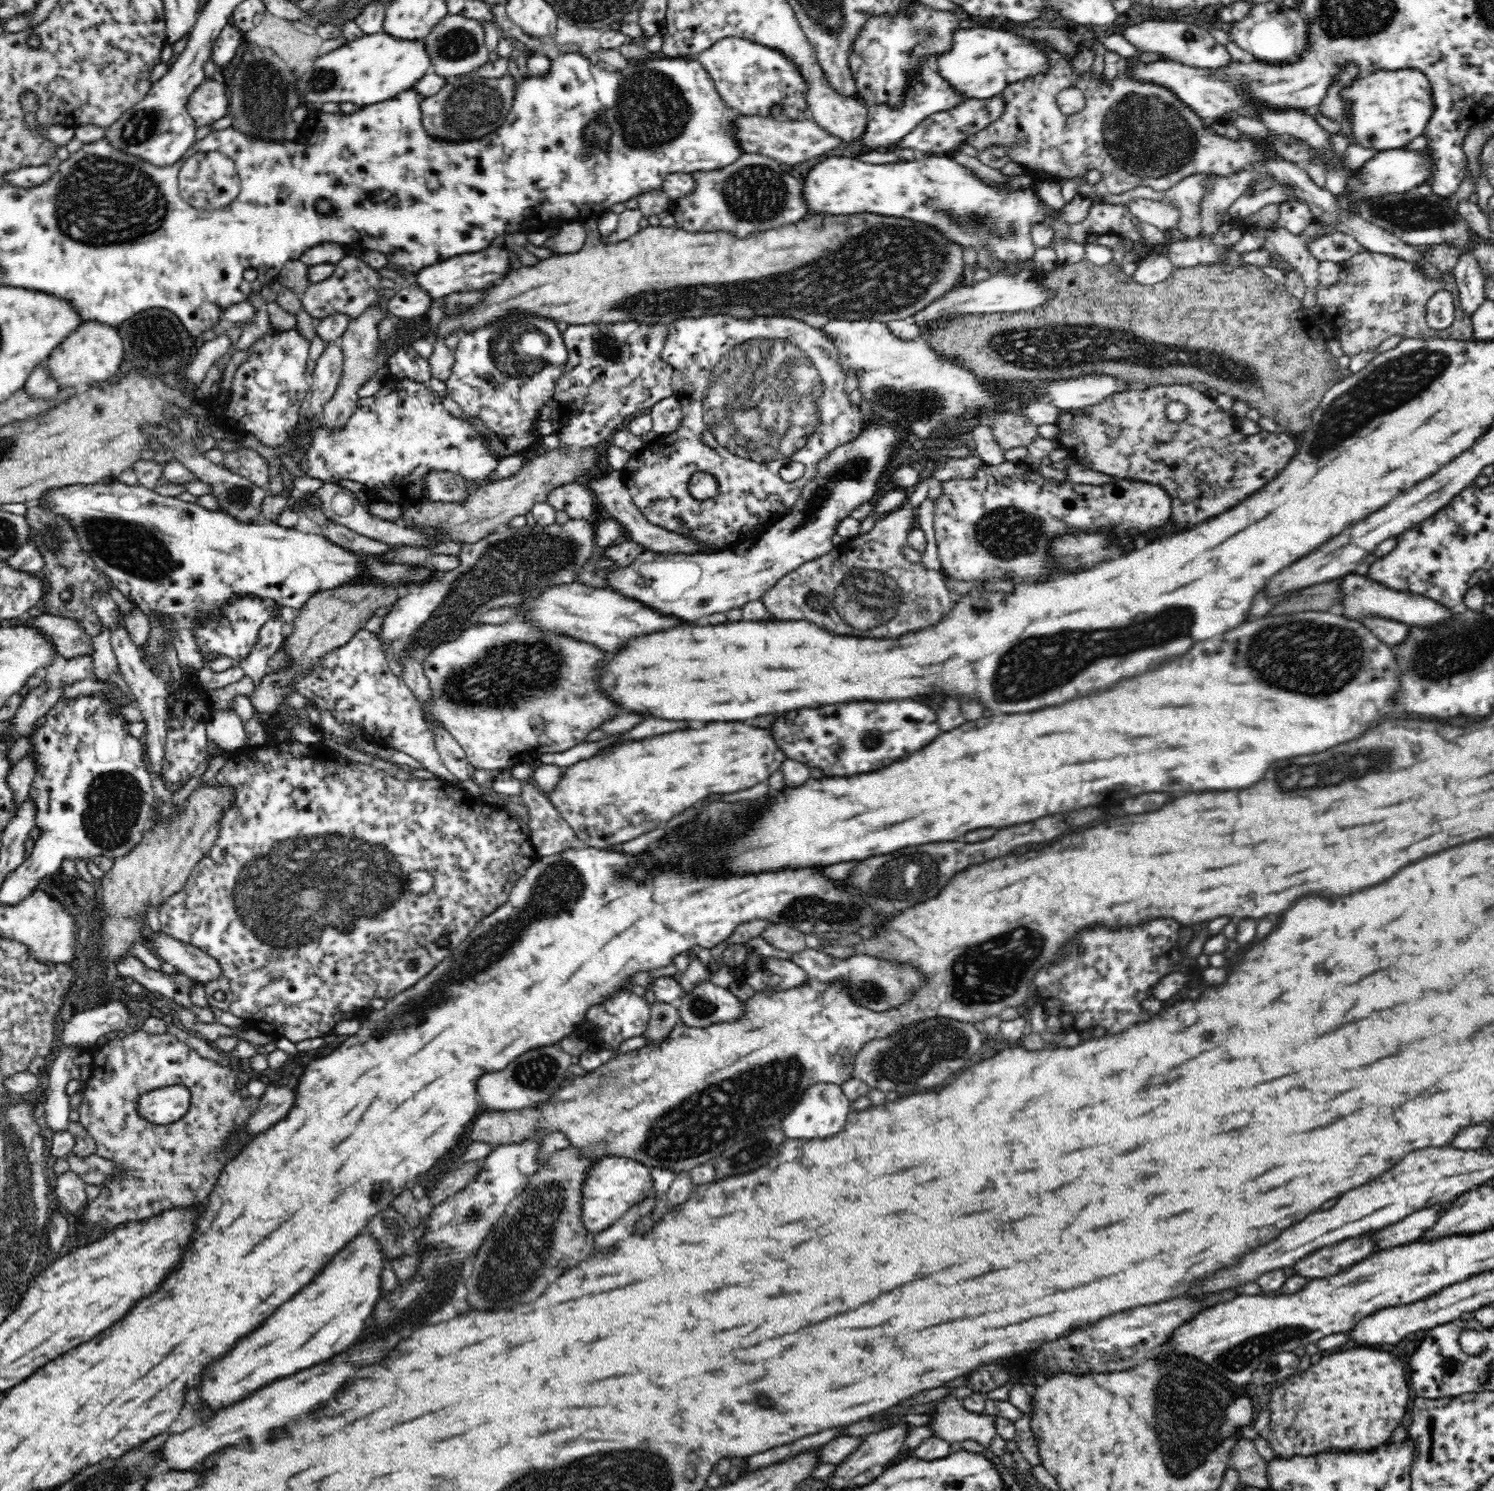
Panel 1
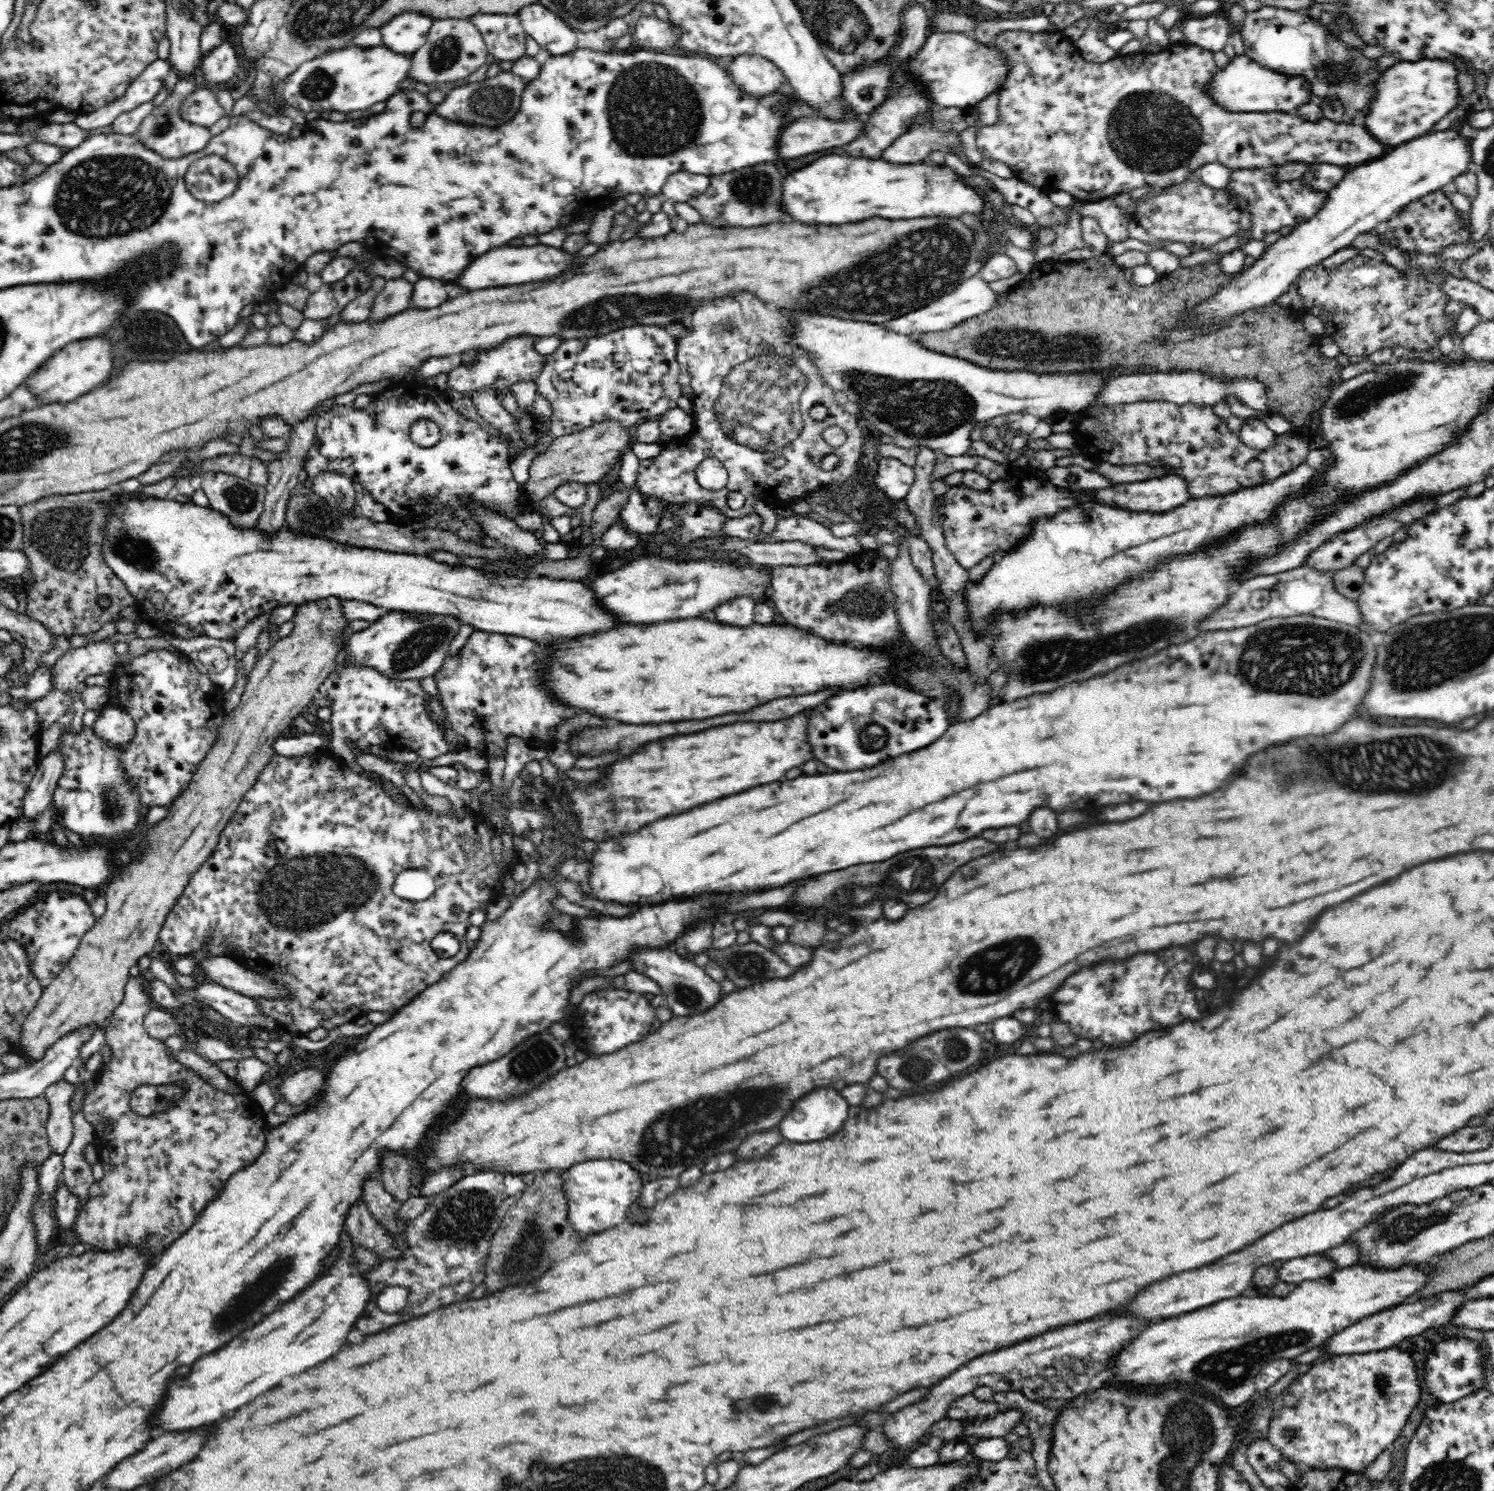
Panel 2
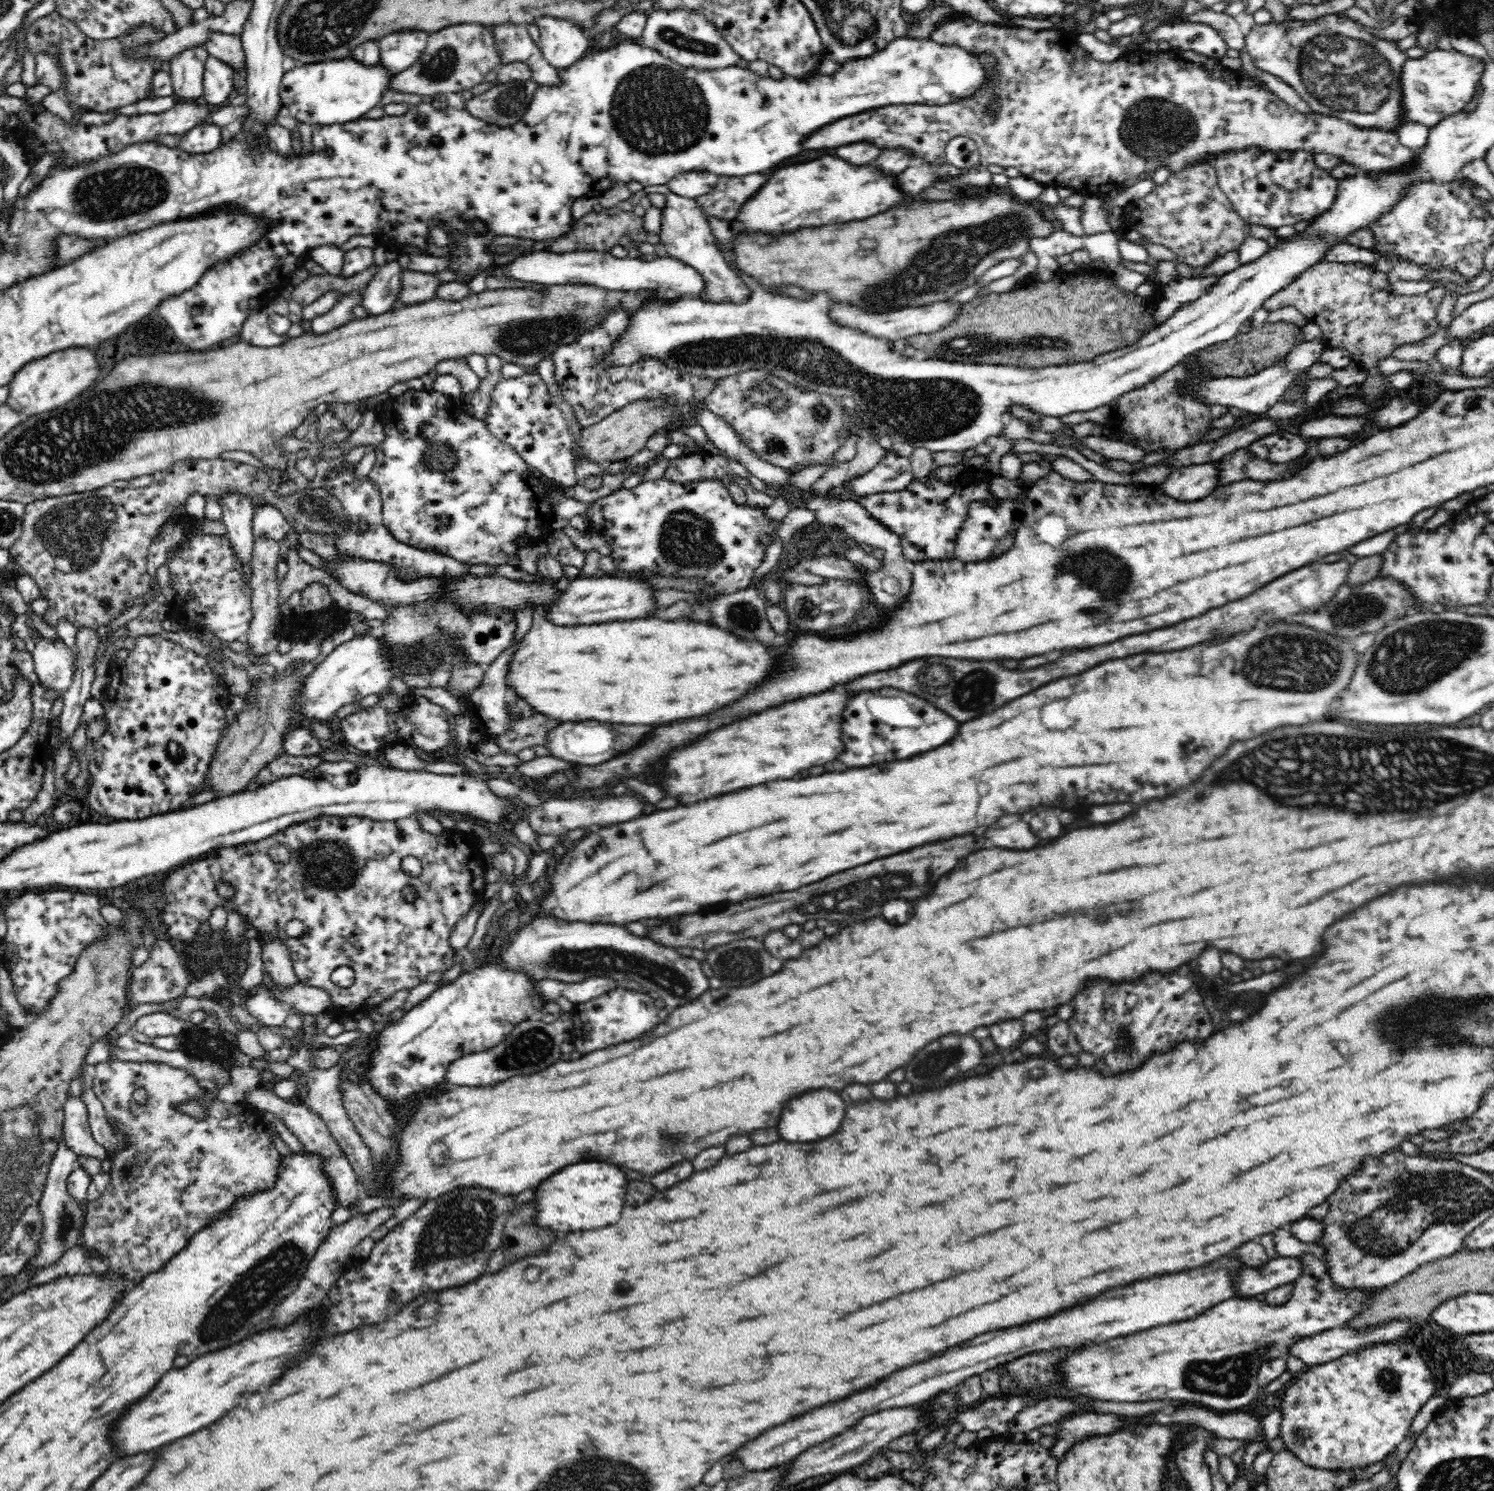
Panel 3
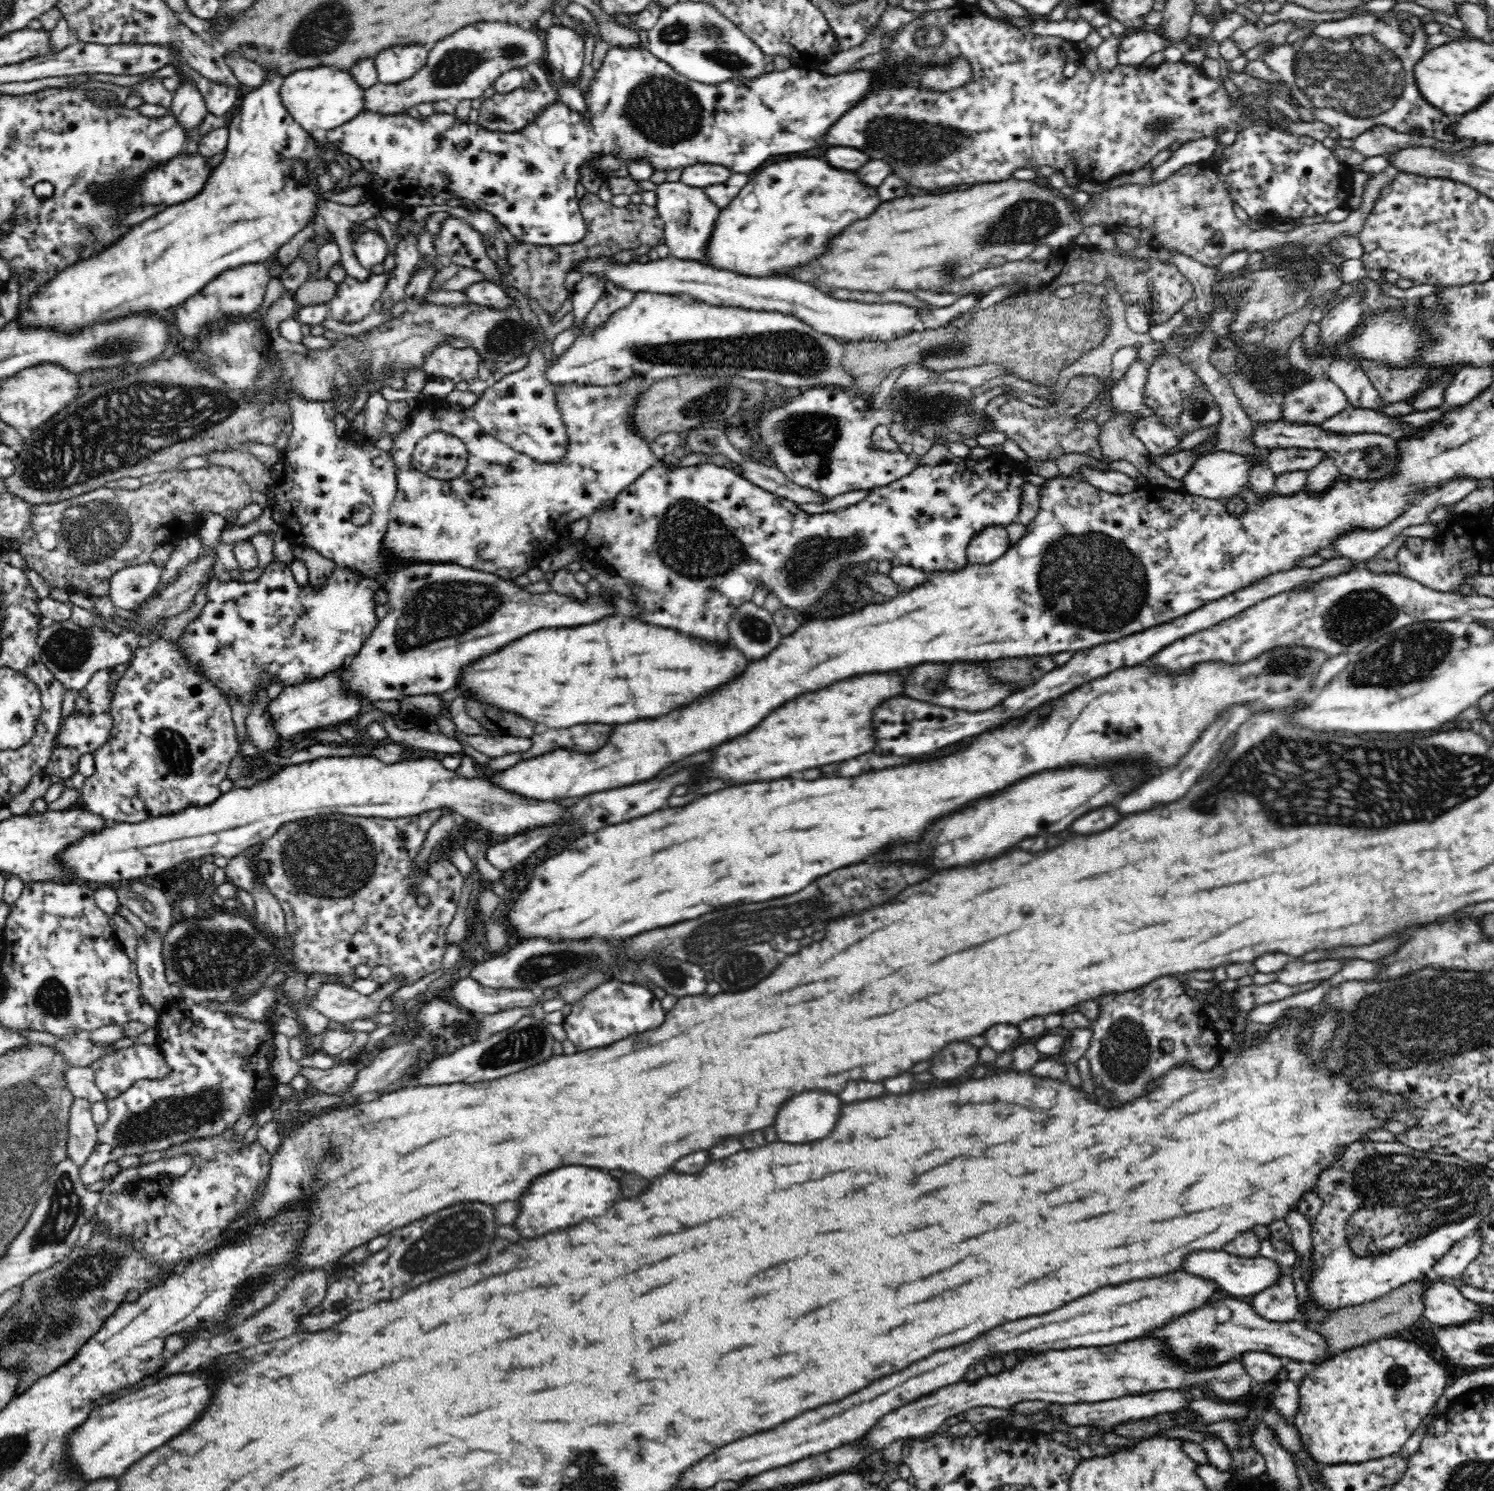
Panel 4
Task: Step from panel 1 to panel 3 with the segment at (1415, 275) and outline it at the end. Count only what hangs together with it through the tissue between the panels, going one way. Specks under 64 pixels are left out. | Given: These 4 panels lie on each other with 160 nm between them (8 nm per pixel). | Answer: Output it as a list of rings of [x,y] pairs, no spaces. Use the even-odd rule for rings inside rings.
[[[1323,261],[1310,270],[1300,274],[1285,289],[1272,295],[1264,304],[1270,311],[1294,306],[1309,320],[1321,328],[1326,337],[1326,345],[1332,348],[1345,350],[1351,355],[1354,363],[1361,363],[1367,370],[1367,381],[1361,385],[1365,397],[1374,400],[1386,396],[1388,384],[1376,369],[1376,360],[1388,358],[1392,350],[1404,344],[1417,344],[1426,338],[1431,338],[1439,332],[1436,319],[1438,306],[1445,295],[1444,285],[1432,287],[1426,293],[1414,295],[1399,295],[1392,290],[1394,277],[1392,273],[1379,272],[1367,263],[1338,263]]]

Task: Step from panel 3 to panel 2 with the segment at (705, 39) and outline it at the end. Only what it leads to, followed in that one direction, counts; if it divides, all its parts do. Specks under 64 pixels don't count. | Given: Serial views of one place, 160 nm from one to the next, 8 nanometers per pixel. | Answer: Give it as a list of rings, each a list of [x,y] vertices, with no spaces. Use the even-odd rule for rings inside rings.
[[[656,15],[641,16],[638,19],[634,26],[634,38],[636,38],[640,50],[656,48],[656,50],[661,50],[662,53],[686,54],[674,48],[676,27],[672,27],[672,23],[668,21],[659,20]]]

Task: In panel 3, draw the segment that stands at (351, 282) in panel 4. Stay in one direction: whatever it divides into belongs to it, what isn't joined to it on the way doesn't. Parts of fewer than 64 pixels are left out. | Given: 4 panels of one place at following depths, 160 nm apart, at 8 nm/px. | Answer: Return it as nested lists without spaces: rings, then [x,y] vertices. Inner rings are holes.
[[[352,292],[352,294],[342,297],[341,301],[336,303],[332,310],[310,320],[312,333],[314,335],[326,334],[344,323],[350,322],[350,320],[355,318],[350,312],[352,312],[354,306],[360,304],[360,300],[361,292]]]

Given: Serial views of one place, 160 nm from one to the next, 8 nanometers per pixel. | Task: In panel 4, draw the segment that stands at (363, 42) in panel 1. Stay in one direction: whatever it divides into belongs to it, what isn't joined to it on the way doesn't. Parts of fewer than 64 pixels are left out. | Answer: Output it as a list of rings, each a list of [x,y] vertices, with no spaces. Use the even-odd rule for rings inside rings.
[[[318,66],[308,70],[298,70],[284,78],[281,101],[290,116],[305,131],[320,133],[346,124],[365,110],[366,88],[362,90],[348,70],[338,70],[334,66]]]

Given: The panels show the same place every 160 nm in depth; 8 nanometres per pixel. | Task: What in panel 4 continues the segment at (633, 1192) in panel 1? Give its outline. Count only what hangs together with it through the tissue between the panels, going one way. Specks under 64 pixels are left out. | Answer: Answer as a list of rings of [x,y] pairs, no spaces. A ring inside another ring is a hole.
[[[564,1166],[544,1174],[528,1188],[528,1194],[520,1200],[520,1216],[514,1224],[522,1236],[542,1236],[546,1232],[556,1232],[562,1228],[570,1228],[584,1218],[604,1216],[618,1198],[618,1182],[602,1172],[600,1168],[588,1166]]]

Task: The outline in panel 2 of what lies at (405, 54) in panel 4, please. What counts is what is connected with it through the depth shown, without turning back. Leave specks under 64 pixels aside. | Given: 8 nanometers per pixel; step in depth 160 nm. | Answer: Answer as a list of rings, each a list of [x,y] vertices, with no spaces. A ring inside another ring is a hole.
[[[404,12],[381,26],[382,44],[398,54],[413,55],[426,42],[432,16]]]

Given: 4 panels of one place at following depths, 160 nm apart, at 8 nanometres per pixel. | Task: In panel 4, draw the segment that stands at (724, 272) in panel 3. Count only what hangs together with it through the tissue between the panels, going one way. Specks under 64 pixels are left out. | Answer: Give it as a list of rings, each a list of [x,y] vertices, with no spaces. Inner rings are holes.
[[[680,181],[658,185],[655,191],[657,212],[664,226],[665,244],[669,254],[681,260],[704,263],[708,262],[707,247],[712,240],[720,210],[708,199],[704,189],[683,185]]]

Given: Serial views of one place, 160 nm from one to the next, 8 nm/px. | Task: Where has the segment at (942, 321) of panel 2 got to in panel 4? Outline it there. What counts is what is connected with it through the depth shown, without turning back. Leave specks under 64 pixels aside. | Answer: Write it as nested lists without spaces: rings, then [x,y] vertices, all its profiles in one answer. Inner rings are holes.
[[[672,255],[651,260],[646,264],[638,261],[624,263],[614,261],[610,256],[581,258],[573,263],[570,272],[585,276],[596,276],[606,283],[632,292],[680,295],[696,299],[714,306],[740,306],[752,310],[771,310],[782,314],[793,314],[809,324],[817,332],[838,337],[844,342],[891,341],[908,336],[921,328],[919,309],[901,302],[866,303],[851,299],[836,299],[807,282],[792,277],[771,275],[770,277],[750,277],[704,263],[681,260]]]

